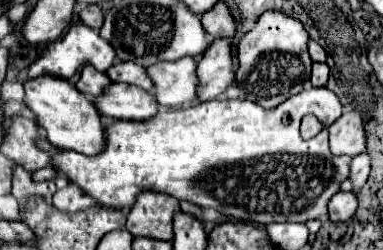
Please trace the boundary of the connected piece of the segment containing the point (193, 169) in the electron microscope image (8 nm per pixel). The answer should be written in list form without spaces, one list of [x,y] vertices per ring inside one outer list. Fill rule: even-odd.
[[[327,87],[303,89],[299,95],[283,101],[279,107],[267,111],[253,101],[225,99],[207,101],[189,109],[159,111],[147,121],[113,121],[105,127],[105,149],[101,155],[83,155],[61,149],[51,155],[55,171],[65,173],[69,183],[77,185],[85,195],[107,209],[129,211],[135,197],[145,191],[159,191],[179,201],[195,203],[203,209],[215,209],[221,215],[243,223],[305,223],[309,219],[327,219],[327,203],[339,191],[339,183],[349,177],[351,157],[333,157],[329,151],[327,129],[341,115],[341,103]],[[303,115],[317,115],[323,129],[317,137],[303,141],[299,137],[299,123]]]

